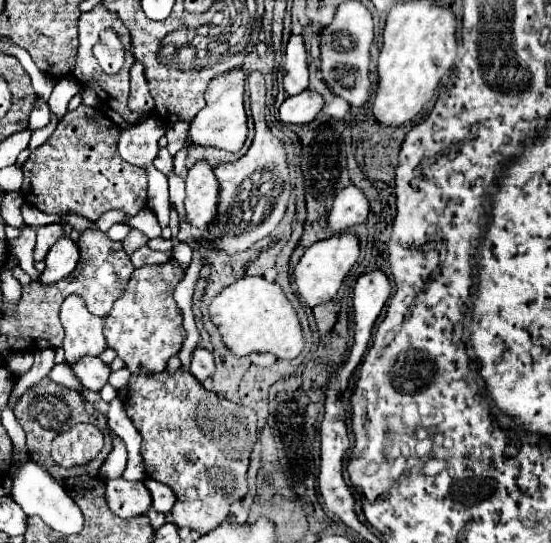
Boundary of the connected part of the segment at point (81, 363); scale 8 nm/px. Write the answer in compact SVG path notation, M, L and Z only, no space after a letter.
M92 356L78 358L68 366L86 390L98 392L108 382L108 376L110 376L110 368L100 358L92 358Z

